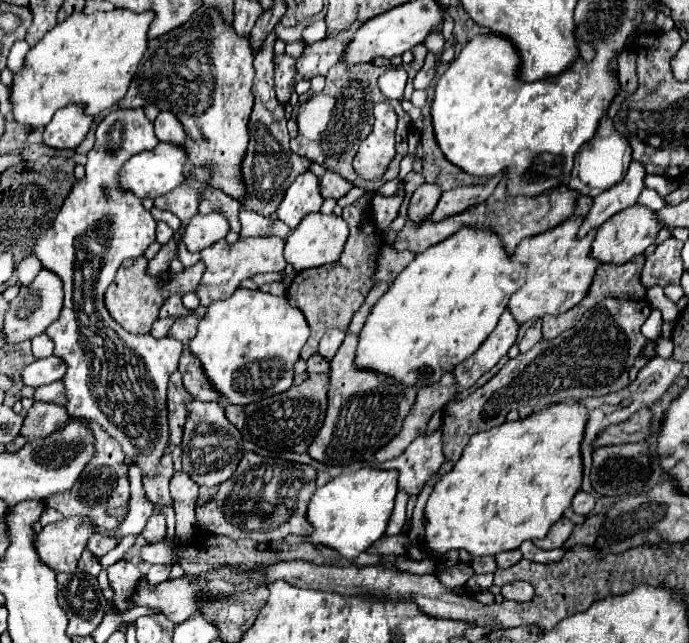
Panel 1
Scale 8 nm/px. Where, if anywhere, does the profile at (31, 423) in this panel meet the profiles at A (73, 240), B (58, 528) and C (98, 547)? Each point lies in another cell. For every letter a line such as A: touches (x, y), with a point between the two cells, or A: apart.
A: touches (65, 412)
B: apart
C: apart

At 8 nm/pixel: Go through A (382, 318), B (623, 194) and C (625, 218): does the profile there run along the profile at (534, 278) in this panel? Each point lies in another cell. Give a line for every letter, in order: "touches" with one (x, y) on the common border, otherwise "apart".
A: touches (522, 284)
B: touches (578, 230)
C: touches (590, 248)

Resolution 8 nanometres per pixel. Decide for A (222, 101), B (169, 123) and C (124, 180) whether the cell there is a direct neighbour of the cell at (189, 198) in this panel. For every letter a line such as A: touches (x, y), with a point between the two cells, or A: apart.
A: touches (206, 169)
B: apart
C: touches (169, 191)

